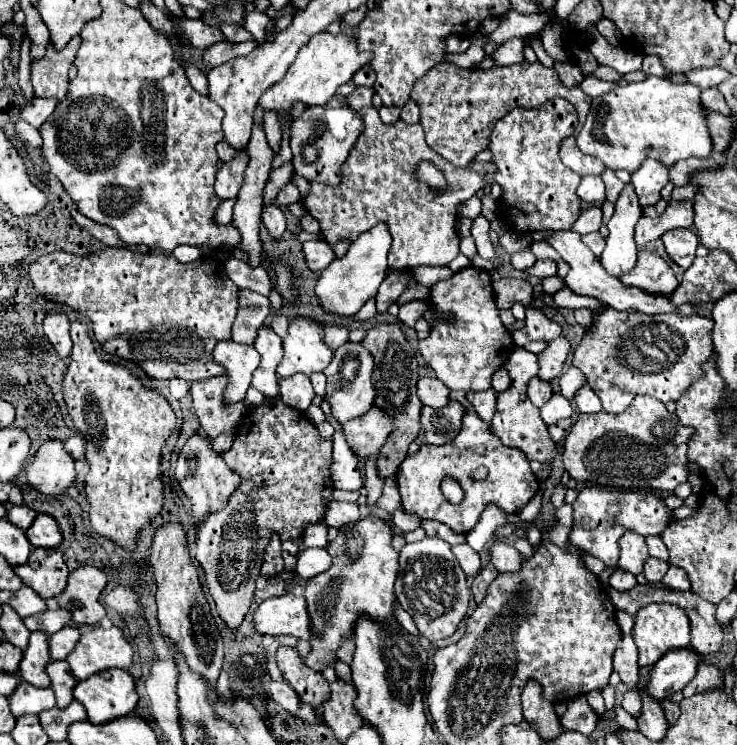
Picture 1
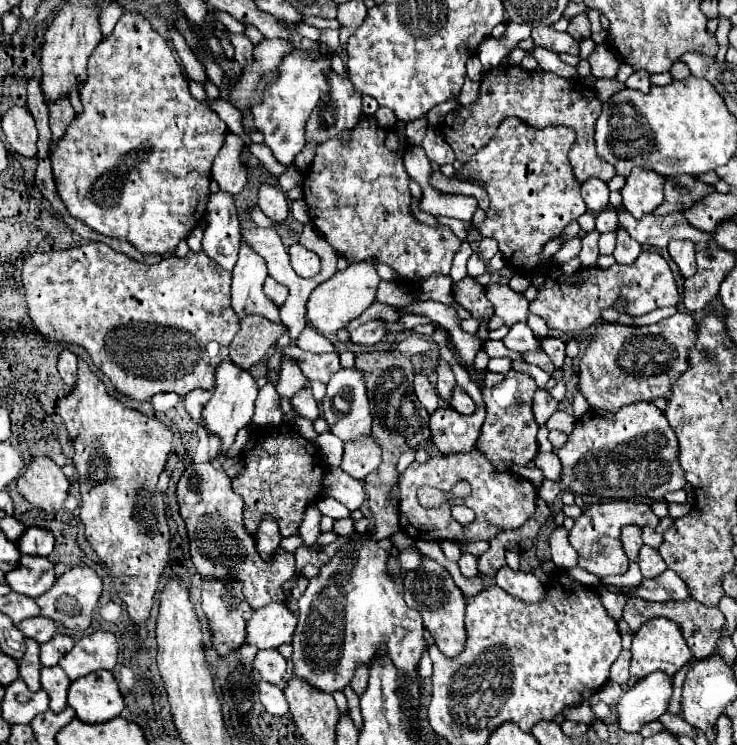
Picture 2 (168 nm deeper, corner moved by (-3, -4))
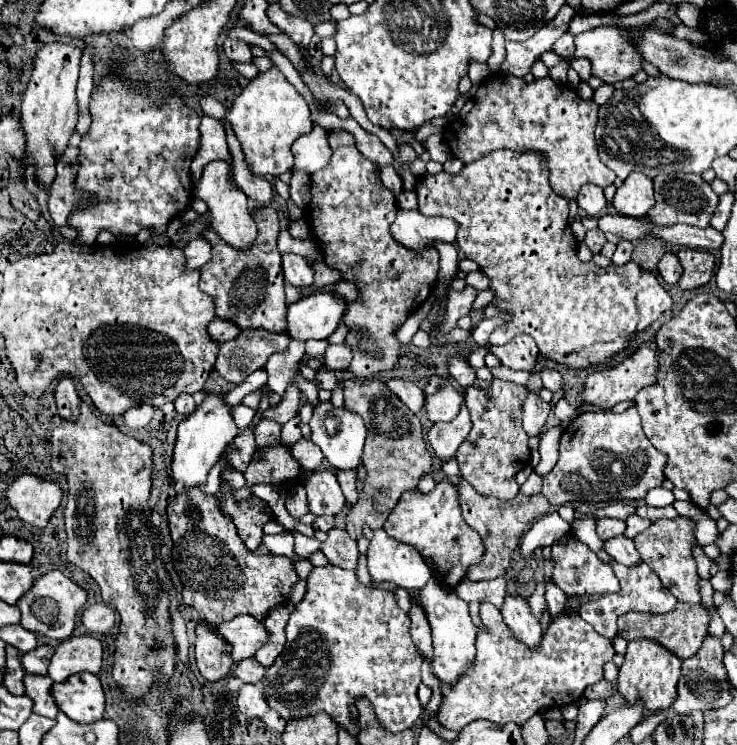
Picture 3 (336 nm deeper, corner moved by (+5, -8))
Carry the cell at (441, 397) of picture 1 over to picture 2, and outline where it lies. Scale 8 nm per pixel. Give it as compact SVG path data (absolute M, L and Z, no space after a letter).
M415 375L413 387L415 387L415 395L417 395L417 399L421 401L421 405L423 405L429 413L433 413L433 411L437 409L439 397L437 397L435 387L429 383L429 379L423 377L423 375Z

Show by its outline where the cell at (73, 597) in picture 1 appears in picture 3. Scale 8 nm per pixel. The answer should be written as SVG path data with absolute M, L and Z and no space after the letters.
M49 571L47 575L39 577L29 593L25 593L17 607L21 609L21 625L33 633L43 633L45 637L65 641L71 637L75 629L77 611L85 605L87 591L73 583L69 577L65 577L61 571Z

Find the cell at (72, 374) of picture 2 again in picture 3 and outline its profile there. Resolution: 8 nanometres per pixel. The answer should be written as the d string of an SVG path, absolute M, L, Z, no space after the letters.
M61 377L55 387L55 401L59 415L63 419L75 419L79 409L79 395L75 389L75 381L71 377Z

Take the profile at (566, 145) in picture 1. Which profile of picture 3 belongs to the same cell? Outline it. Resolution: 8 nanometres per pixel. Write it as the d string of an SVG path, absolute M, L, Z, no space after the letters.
M491 73L479 85L473 103L475 103L473 109L465 117L449 123L449 141L445 141L451 149L451 155L461 159L463 163L473 163L475 159L483 157L493 149L515 149L515 151L537 149L541 153L547 153L549 171L551 171L549 181L553 191L561 197L575 199L585 183L595 183L599 187L609 187L613 183L615 173L601 163L597 153L597 143L593 137L599 105L581 99L573 87L555 83L551 77L543 77L527 83L523 77L515 77L507 73Z

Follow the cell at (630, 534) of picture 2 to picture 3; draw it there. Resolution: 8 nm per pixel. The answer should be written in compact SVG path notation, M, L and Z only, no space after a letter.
M597 519L597 535L607 541L611 537L617 537L617 535L623 535L625 533L625 521L621 519Z

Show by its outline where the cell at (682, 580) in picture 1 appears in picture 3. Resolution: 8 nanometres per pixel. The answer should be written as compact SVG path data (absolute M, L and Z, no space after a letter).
M605 551L597 553L605 563L609 563L617 575L617 579L621 581L621 591L619 593L611 593L611 595L603 595L597 599L589 599L587 603L581 603L579 607L579 615L581 619L585 619L589 625L593 625L593 629L597 633L601 633L603 637L613 639L617 635L617 617L621 617L623 613L629 611L643 611L643 613L669 613L671 609L675 609L677 599L669 593L669 589L659 581L659 577L655 577L655 571L651 571L649 565L641 563L639 567L623 567L617 561L613 561Z

